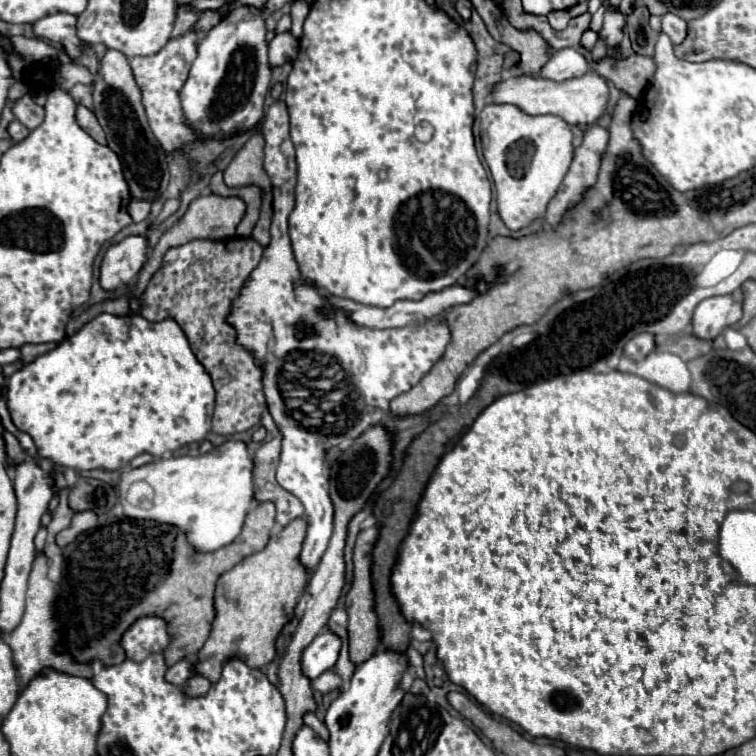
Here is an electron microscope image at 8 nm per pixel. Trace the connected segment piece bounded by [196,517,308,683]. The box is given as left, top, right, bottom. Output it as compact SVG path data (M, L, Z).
M294 519L290 525L274 533L268 545L254 555L242 559L226 571L216 583L216 619L212 633L198 651L196 671L218 683L226 661L238 657L250 667L264 667L276 657L276 639L292 621L298 597L308 581L308 569L300 563L302 541L306 537L306 519Z

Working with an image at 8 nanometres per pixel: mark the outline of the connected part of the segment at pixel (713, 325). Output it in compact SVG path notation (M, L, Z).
M732 295L704 299L692 315L692 335L704 341L716 339L726 327L732 327L742 317L742 307Z

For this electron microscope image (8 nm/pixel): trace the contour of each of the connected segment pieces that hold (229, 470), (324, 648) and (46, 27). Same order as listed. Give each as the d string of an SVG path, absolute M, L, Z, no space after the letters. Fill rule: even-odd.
M232 439L204 455L158 459L154 463L124 471L120 473L120 491L128 491L128 487L138 479L148 481L154 487L154 507L140 509L126 503L124 497L124 513L132 519L152 519L158 523L176 525L186 533L194 533L194 547L202 553L216 551L240 535L250 501L254 499L252 455L248 453L246 443Z
M324 629L304 651L302 655L302 667L304 667L304 675L308 675L310 679L322 675L324 671L332 669L338 661L338 653L340 653L342 641L340 637L330 631Z
M70 13L48 15L34 23L36 37L48 39L52 45L62 47L70 59L78 59L84 53L84 43L76 35L76 17Z

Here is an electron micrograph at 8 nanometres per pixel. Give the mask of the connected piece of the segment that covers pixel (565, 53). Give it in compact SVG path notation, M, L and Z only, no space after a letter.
M568 47L568 49L554 53L554 57L542 67L542 75L552 81L566 81L566 79L582 77L588 69L590 65L584 59L584 55Z

